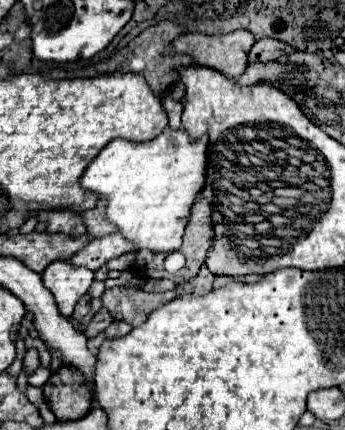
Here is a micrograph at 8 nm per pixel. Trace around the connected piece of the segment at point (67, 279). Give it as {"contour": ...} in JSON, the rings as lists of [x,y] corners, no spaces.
{"contour":[[[58,260],[44,270],[42,280],[46,288],[54,294],[54,300],[62,316],[70,316],[76,302],[88,292],[94,280],[94,272],[82,266],[66,264],[66,260]]]}

